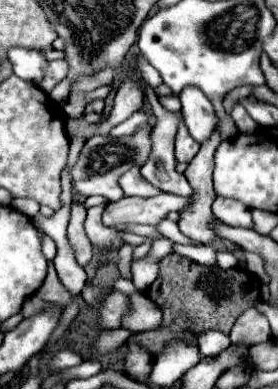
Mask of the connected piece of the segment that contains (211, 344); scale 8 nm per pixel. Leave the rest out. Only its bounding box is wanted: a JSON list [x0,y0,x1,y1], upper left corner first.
[198,330,231,357]

